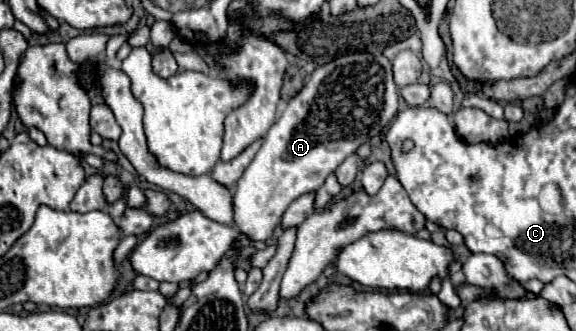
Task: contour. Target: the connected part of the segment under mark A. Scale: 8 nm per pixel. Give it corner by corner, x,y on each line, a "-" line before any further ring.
351,53
333,59
323,67
317,67
309,75
303,89
283,107
281,117
267,131
255,159
249,163
249,167
237,181
237,189
233,193
235,229
249,241
271,239
281,215
291,201
305,193
317,191
325,183
325,179
341,165
341,161
355,153
359,145
383,131
383,127
397,115
397,99
399,95
391,75
389,59
381,53
367,53
367,57
365,53

